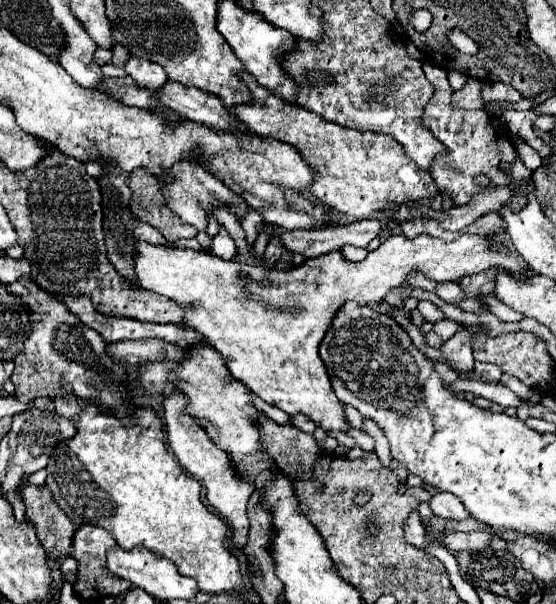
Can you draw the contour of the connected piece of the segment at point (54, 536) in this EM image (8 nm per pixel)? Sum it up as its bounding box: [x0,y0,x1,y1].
[21,477,75,565]

